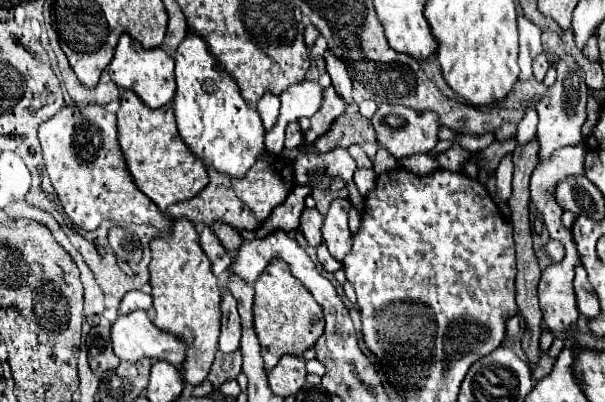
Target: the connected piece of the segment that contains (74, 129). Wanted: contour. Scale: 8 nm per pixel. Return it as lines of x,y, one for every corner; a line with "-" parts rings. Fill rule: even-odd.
87,104
87,106
63,106
51,120
43,122
39,126
39,140
43,148
45,168
51,178
51,184
67,212
67,216
73,220
75,226
81,230
95,230
103,220
111,220
115,224
151,224
159,232
167,234
171,232
173,220
159,212
155,202
147,198
133,182
131,172
127,170
127,162
123,158
123,152
119,150
117,142
117,116
107,112
105,106
99,104

